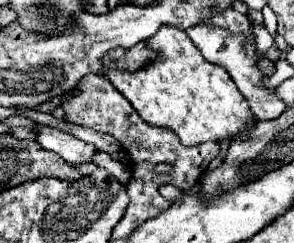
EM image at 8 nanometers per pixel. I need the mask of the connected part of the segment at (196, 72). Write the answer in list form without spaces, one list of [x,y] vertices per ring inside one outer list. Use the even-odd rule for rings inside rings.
[[[165,25],[165,29],[161,29],[157,37],[145,41],[145,45],[157,51],[157,57],[149,61],[149,65],[137,71],[109,69],[103,73],[103,77],[127,97],[145,123],[175,131],[183,145],[231,139],[255,123],[247,101],[229,73],[219,65],[205,61],[185,31],[169,29],[169,25]]]

